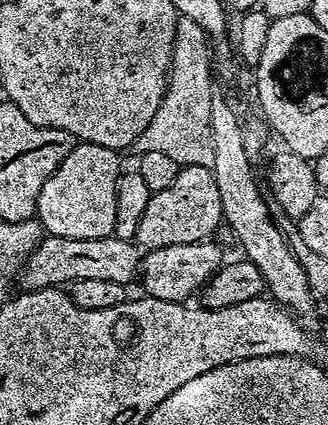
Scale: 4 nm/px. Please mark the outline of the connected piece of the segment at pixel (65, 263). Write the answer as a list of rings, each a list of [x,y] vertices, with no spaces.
[[[114,234],[88,239],[47,235],[40,238],[24,258],[21,264],[21,279],[23,275],[21,287],[23,291],[36,291],[42,287],[62,288],[81,277],[94,277],[101,281],[117,281],[127,285],[134,275],[136,278],[140,267],[140,248],[134,242],[116,239]]]

